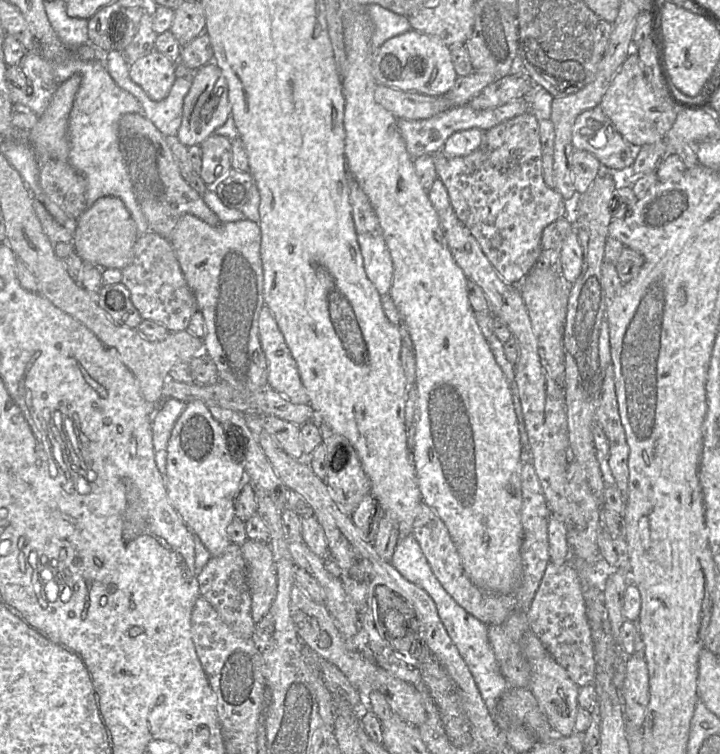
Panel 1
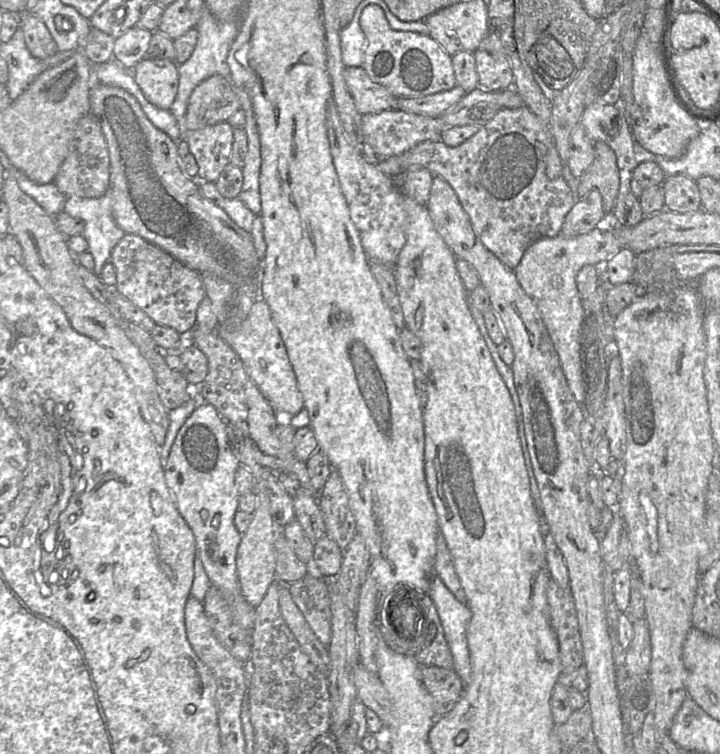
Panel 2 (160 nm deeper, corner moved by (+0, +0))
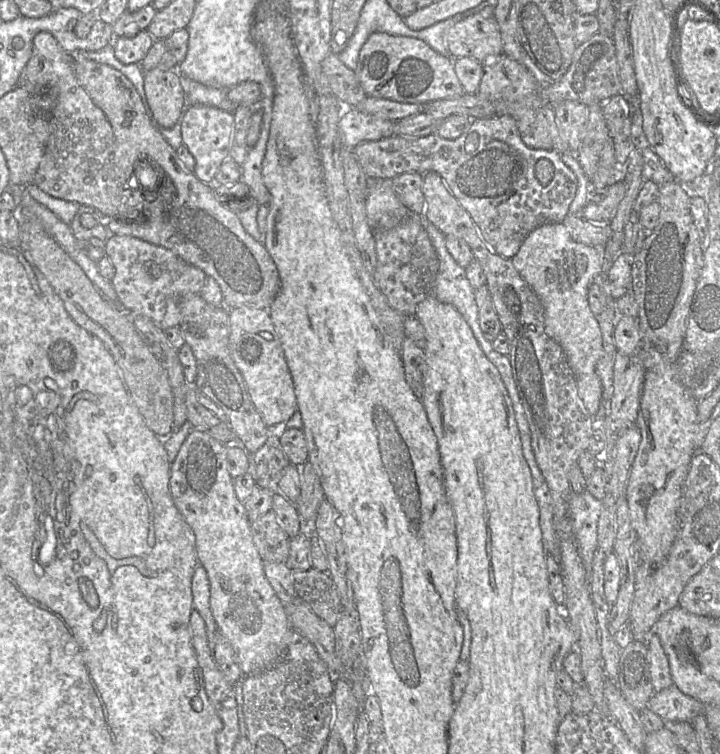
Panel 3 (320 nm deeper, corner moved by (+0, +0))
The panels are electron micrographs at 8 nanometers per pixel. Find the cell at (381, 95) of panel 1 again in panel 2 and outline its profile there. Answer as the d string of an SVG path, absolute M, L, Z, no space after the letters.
M346 67L344 79L361 115L397 109L399 97L382 85L372 81L362 67Z

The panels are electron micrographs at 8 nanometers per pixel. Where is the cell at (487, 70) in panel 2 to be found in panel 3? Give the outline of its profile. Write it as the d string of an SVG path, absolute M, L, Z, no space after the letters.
M504 54L482 64L484 74L477 94L488 99L502 99L508 102L508 109L513 111L509 116L514 118L522 141L533 149L556 150L561 153L569 151L568 144L561 137L557 127L553 105L533 95L541 87L533 74L523 64Z

